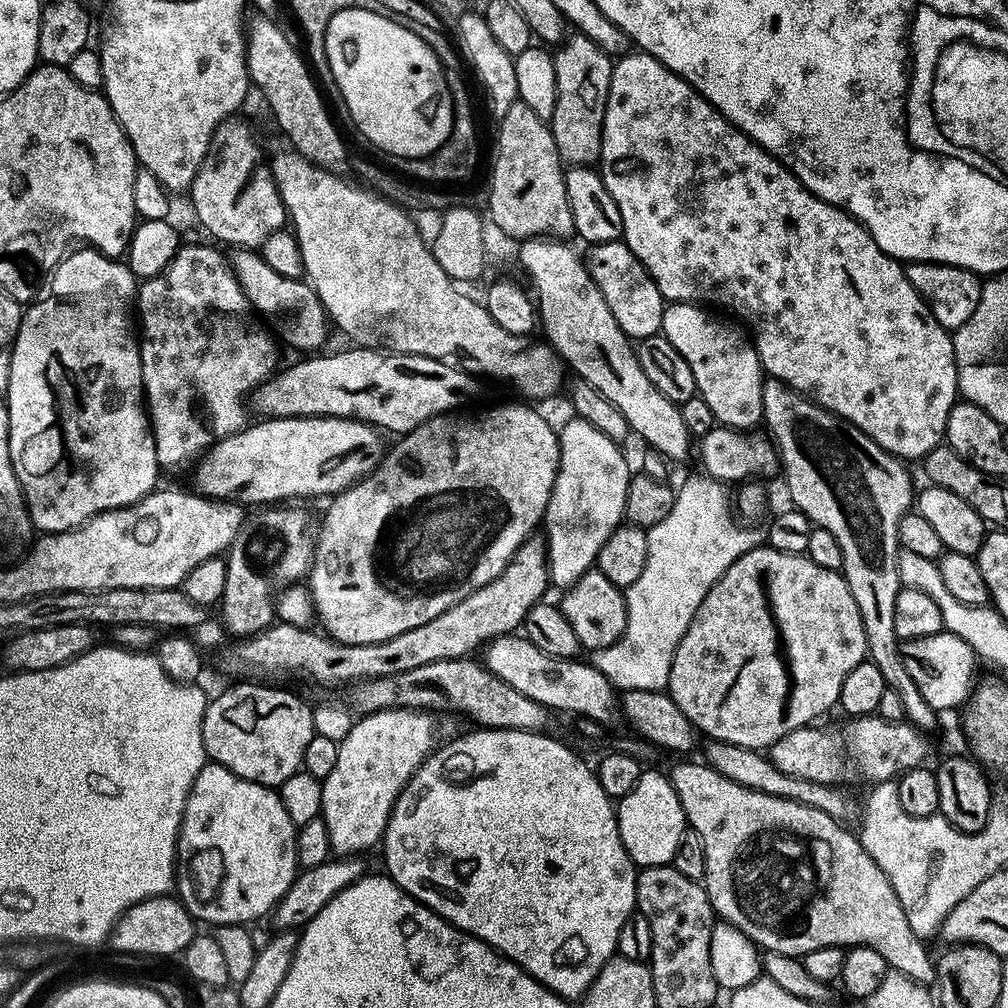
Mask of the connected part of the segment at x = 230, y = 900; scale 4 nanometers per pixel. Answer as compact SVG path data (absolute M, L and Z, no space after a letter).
M205 763L203 770L198 774L194 786L188 792L188 801L184 803L184 813L180 819L180 831L174 845L174 863L176 866L176 879L174 892L181 904L187 908L189 915L204 924L248 924L259 916L273 911L276 905L288 891L298 875L298 861L296 858L297 825L293 824L290 814L286 814L286 806L282 806L279 791L268 788L265 784L255 784L249 780L238 778L230 770L220 764Z

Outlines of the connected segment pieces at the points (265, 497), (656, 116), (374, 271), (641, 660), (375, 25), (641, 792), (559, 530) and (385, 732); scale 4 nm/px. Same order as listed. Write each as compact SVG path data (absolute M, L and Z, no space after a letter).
M282 416L279 418L264 418L259 421L261 424L255 424L255 422L249 423L241 432L235 432L232 436L227 436L225 440L220 440L217 444L212 445L203 456L200 457L198 463L195 465L196 468L196 485L194 485L195 491L201 496L206 496L209 498L215 498L217 500L222 500L225 502L239 502L241 505L249 506L248 504L260 504L259 506L268 506L273 502L288 502L291 496L328 496L327 498L335 497L337 494L345 492L346 489L352 487L353 484L358 483L359 480L364 479L373 472L378 465L380 465L381 460L384 459L386 455L386 444L380 441L381 433L377 431L375 427L371 424L364 423L363 420L349 420L347 418L341 418L338 416Z
M632 50L613 63L598 168L604 177L606 190L610 190L610 198L618 202L618 214L622 214L624 227L623 243L642 262L650 278L654 278L665 301L703 302L708 306L725 304L733 308L752 327L751 335L760 356L760 367L771 379L789 384L835 416L858 426L858 430L865 432L874 443L901 461L919 461L930 450L941 447L950 410L958 403L953 333L938 326L934 314L930 314L918 290L910 286L910 278L906 278L904 273L904 264L893 256L887 256L863 224L838 206L815 196L786 165L771 156L761 144L751 140L742 129L731 124L691 84L675 76L666 66L662 66L662 62L646 52Z
M295 150L287 151L271 157L270 167L302 250L304 276L318 294L329 321L335 327L337 324L352 339L353 345L387 350L392 354L434 358L477 378L489 376L492 380L501 380L517 388L528 402L548 400L563 386L566 368L552 345L532 340L536 338L531 335L519 336L502 330L479 299L471 300L466 293L459 292L452 277L438 266L429 241L420 237L415 222L405 209L359 183L343 180L343 175L311 164Z
M707 474L692 476L684 485L679 485L674 510L662 518L654 527L647 529L648 557L646 566L642 570L642 578L634 582L624 592L626 602L626 630L622 638L609 648L593 651L590 663L613 686L620 690L633 688L634 690L650 690L658 692L668 687L672 655L682 642L698 606L706 598L706 594L730 570L730 566L743 552L749 552L757 547L758 540L752 537L748 528L739 528L732 517L732 508L728 505L728 492L723 483L713 480Z
M347 8L334 14L334 18L330 18L330 26L326 26L322 56L328 59L328 68L336 79L336 88L353 122L374 147L389 152L395 158L415 158L438 151L448 141L452 133L452 96L446 86L440 57L426 46L426 42L422 42L422 38L418 38L418 34L406 30L406 26L398 26L391 15L383 16L357 8Z
M641 771L638 782L630 794L619 797L616 808L616 821L622 838L622 846L632 863L640 868L659 864L672 864L676 851L686 831L686 821L682 802L674 790L671 779L660 772Z
M571 418L559 429L560 465L554 478L550 502L544 511L542 532L548 545L548 578L566 590L596 562L606 538L625 519L626 490L630 479L628 460L615 444L590 422Z
M388 708L380 712L361 715L353 723L344 740L338 744L338 762L334 762L334 770L322 781L322 806L320 816L326 830L330 834L332 852L340 858L352 858L364 854L367 848L372 848L384 839L384 831L392 808L396 805L401 790L408 785L408 780L420 768L421 762L432 755L437 747L436 724L427 711L411 708Z

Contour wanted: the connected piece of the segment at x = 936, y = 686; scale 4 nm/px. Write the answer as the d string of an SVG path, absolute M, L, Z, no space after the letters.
M942 630L926 638L903 641L900 646L900 659L904 661L906 674L914 678L918 694L922 694L922 698L926 698L926 702L930 702L930 706L937 710L956 707L959 709L974 687L972 671L978 665L978 657L970 645L962 642L962 638L958 638L953 632Z

